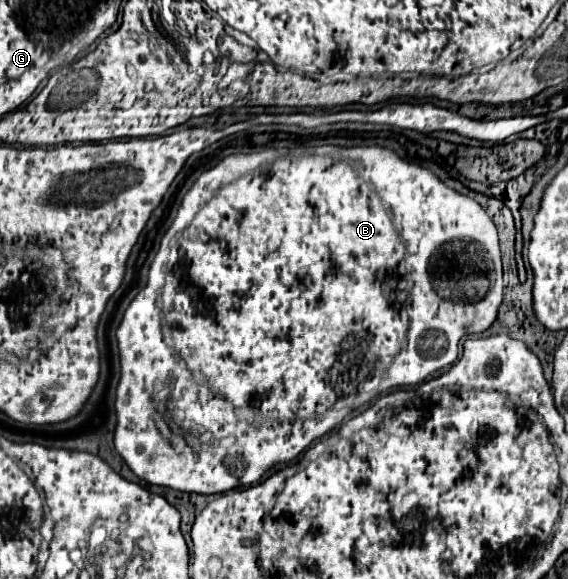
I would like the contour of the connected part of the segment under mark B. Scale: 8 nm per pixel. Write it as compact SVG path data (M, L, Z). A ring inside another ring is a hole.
M301 144L292 149L265 147L249 154L229 155L215 166L203 171L183 197L175 219L161 238L159 249L151 263L147 285L131 301L131 305L127 307L123 319L117 327L121 379L117 385L117 399L115 399L115 411L117 411L115 449L125 459L129 469L135 475L139 475L139 479L153 483L153 485L165 485L165 487L171 487L177 491L205 493L205 495L225 493L225 491L239 489L239 487L249 487L251 483L257 483L271 467L297 459L313 441L317 441L325 433L333 431L337 427L337 423L341 425L343 419L347 419L351 413L359 411L363 405L373 403L377 397L381 397L389 389L415 387L415 385L423 383L431 373L439 373L441 369L451 367L457 361L459 341L465 335L475 335L475 333L483 333L485 329L489 329L491 327L489 311L493 309L493 305L497 309L497 305L501 305L501 301L503 301L503 269L501 269L499 237L497 237L495 223L491 223L491 217L485 215L485 211L479 203L475 203L471 197L447 187L431 169L427 169L419 163L411 163L411 161L399 157L393 149L379 147L379 145L307 147L305 144ZM379 195L381 195L383 203L391 207L393 223L391 223L391 211L387 211L387 207L383 207L383 203L379 201ZM395 227L401 231L401 235L407 241L407 263L409 263L407 267L405 267L405 255L403 255L403 239L399 239L399 231L395 231ZM191 379L195 381L195 385L201 385L199 387L201 393L203 393L203 385L205 385L213 393L219 393L221 399L227 399L227 401L215 401L217 399L215 395L207 395L207 409L205 409L205 405L199 405L199 397L193 395L191 391L187 391L187 387L193 385ZM173 387L181 387L179 389L181 395L193 395L193 397L187 399L189 407L187 407L187 415L183 413L181 427L175 427L173 439L165 439L153 421L153 413L155 413L153 401L159 399L159 391L165 391L165 395L167 395L167 397L163 395L163 401L171 399Z

